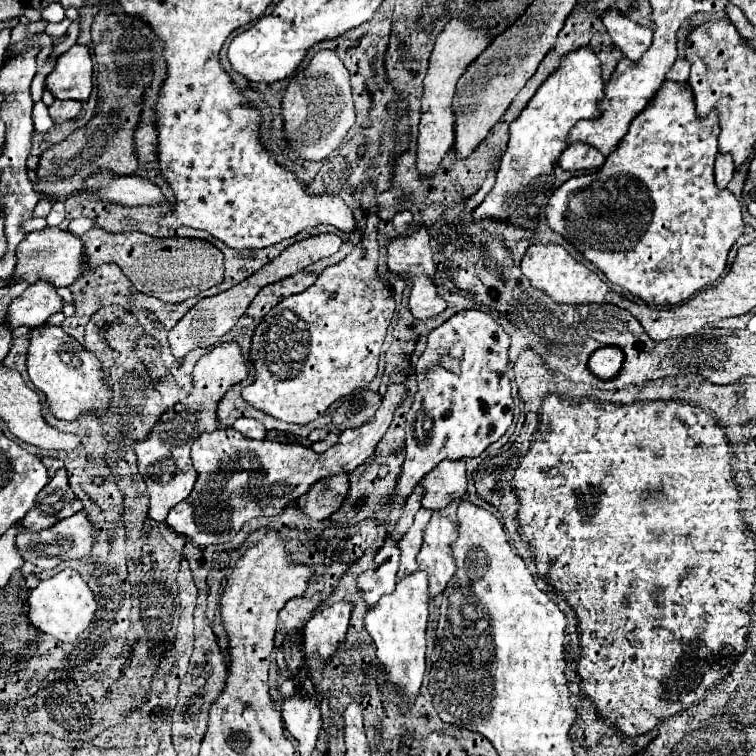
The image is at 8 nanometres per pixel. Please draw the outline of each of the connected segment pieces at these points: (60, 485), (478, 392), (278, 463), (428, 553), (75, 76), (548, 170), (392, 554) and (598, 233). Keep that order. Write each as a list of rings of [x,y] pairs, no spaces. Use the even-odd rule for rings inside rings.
[[[60,468],[56,476],[36,496],[36,504],[22,520],[22,526],[28,530],[50,528],[54,522],[72,516],[80,510],[82,510],[82,502],[70,490],[66,470]]]
[[[482,310],[458,312],[428,334],[426,350],[416,364],[418,390],[406,420],[406,460],[390,512],[388,534],[394,534],[394,524],[398,516],[402,516],[408,496],[422,476],[446,458],[462,460],[480,456],[492,442],[504,436],[512,424],[514,400],[508,380],[508,348],[510,336]],[[442,350],[448,350],[450,358],[460,360],[458,374],[438,364]]]
[[[396,370],[390,376],[386,396],[374,418],[362,424],[362,428],[344,430],[338,442],[324,454],[316,454],[300,444],[250,440],[230,428],[202,434],[192,444],[192,462],[198,472],[198,480],[192,494],[170,510],[166,524],[196,546],[230,542],[248,520],[258,516],[276,516],[290,502],[304,496],[318,480],[336,476],[338,472],[350,474],[364,464],[364,460],[374,454],[376,444],[388,430],[396,408],[406,400],[406,396],[406,376]]]
[[[438,510],[432,512],[432,520],[424,532],[424,544],[418,552],[418,566],[428,574],[430,596],[440,594],[456,572],[452,544],[458,538],[458,526],[450,518],[444,518]]]
[[[72,46],[58,58],[52,74],[46,78],[46,88],[58,100],[86,102],[92,94],[92,60],[88,46]]]
[[[578,48],[568,52],[562,58],[558,72],[546,78],[542,88],[538,88],[530,104],[524,108],[522,116],[510,124],[510,140],[506,152],[500,158],[496,184],[484,202],[474,210],[476,222],[484,216],[492,216],[514,226],[532,228],[534,218],[552,194],[552,170],[556,158],[566,148],[566,132],[570,132],[572,126],[582,118],[598,118],[602,114],[602,98],[602,64],[598,56],[592,52],[592,48]]]
[[[386,536],[382,548],[378,550],[374,558],[374,566],[370,566],[356,580],[356,590],[362,594],[368,608],[378,604],[378,600],[384,594],[394,592],[396,582],[398,582],[396,578],[398,560],[400,560],[398,540],[394,540],[394,536]]]
[[[664,82],[660,86],[660,90],[654,94],[654,98],[650,100],[650,104],[632,120],[628,134],[620,140],[618,148],[606,158],[604,166],[596,172],[596,174],[584,174],[584,176],[574,176],[568,182],[564,182],[548,200],[546,206],[546,220],[548,226],[560,234],[564,240],[568,240],[578,252],[584,254],[586,260],[590,260],[594,266],[598,266],[606,278],[612,284],[618,284],[622,288],[626,288],[630,294],[634,294],[636,298],[644,300],[650,306],[676,306],[680,302],[686,302],[692,294],[696,294],[698,290],[702,290],[704,286],[712,286],[724,272],[726,268],[726,258],[730,248],[734,246],[734,242],[742,236],[744,232],[744,222],[742,222],[742,214],[740,214],[740,202],[736,200],[736,196],[728,190],[720,190],[714,182],[714,160],[718,154],[718,112],[710,112],[706,118],[698,118],[696,116],[696,108],[694,108],[694,100],[692,100],[692,90],[688,88],[686,82]]]

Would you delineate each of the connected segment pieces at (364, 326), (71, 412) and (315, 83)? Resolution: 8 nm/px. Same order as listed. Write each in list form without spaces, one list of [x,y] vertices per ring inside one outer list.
[[[368,182],[362,192],[360,208],[366,212],[366,228],[362,240],[352,252],[334,266],[328,266],[318,280],[304,292],[284,298],[260,322],[252,336],[250,356],[256,368],[256,380],[242,390],[242,398],[254,408],[290,424],[308,424],[322,416],[338,398],[350,394],[354,388],[368,386],[378,372],[380,348],[386,328],[392,320],[396,302],[394,292],[378,278],[378,216],[376,216],[376,184]]]
[[[40,324],[30,332],[30,348],[26,368],[32,384],[46,396],[52,416],[60,420],[76,420],[82,412],[104,412],[110,402],[110,388],[102,376],[98,358],[84,350],[78,340],[68,336],[60,326]]]
[[[320,50],[310,64],[292,76],[282,100],[284,132],[292,150],[308,160],[324,160],[338,148],[356,120],[350,74],[332,50]]]

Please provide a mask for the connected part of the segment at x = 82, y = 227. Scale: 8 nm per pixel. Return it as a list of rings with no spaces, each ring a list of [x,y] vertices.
[[[78,218],[78,220],[74,220],[74,226],[69,224],[68,231],[76,236],[80,236],[82,232],[88,232],[90,228],[94,228],[94,222],[92,220],[88,220],[88,218]]]

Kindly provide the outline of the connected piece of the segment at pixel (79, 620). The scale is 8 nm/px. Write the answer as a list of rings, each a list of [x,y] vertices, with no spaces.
[[[66,568],[62,572],[58,572],[56,576],[42,580],[32,592],[30,592],[30,612],[28,618],[30,622],[46,632],[56,636],[62,642],[72,642],[76,640],[92,622],[94,612],[96,612],[96,600],[92,590],[88,588],[88,584],[80,578],[80,574],[72,568]]]

